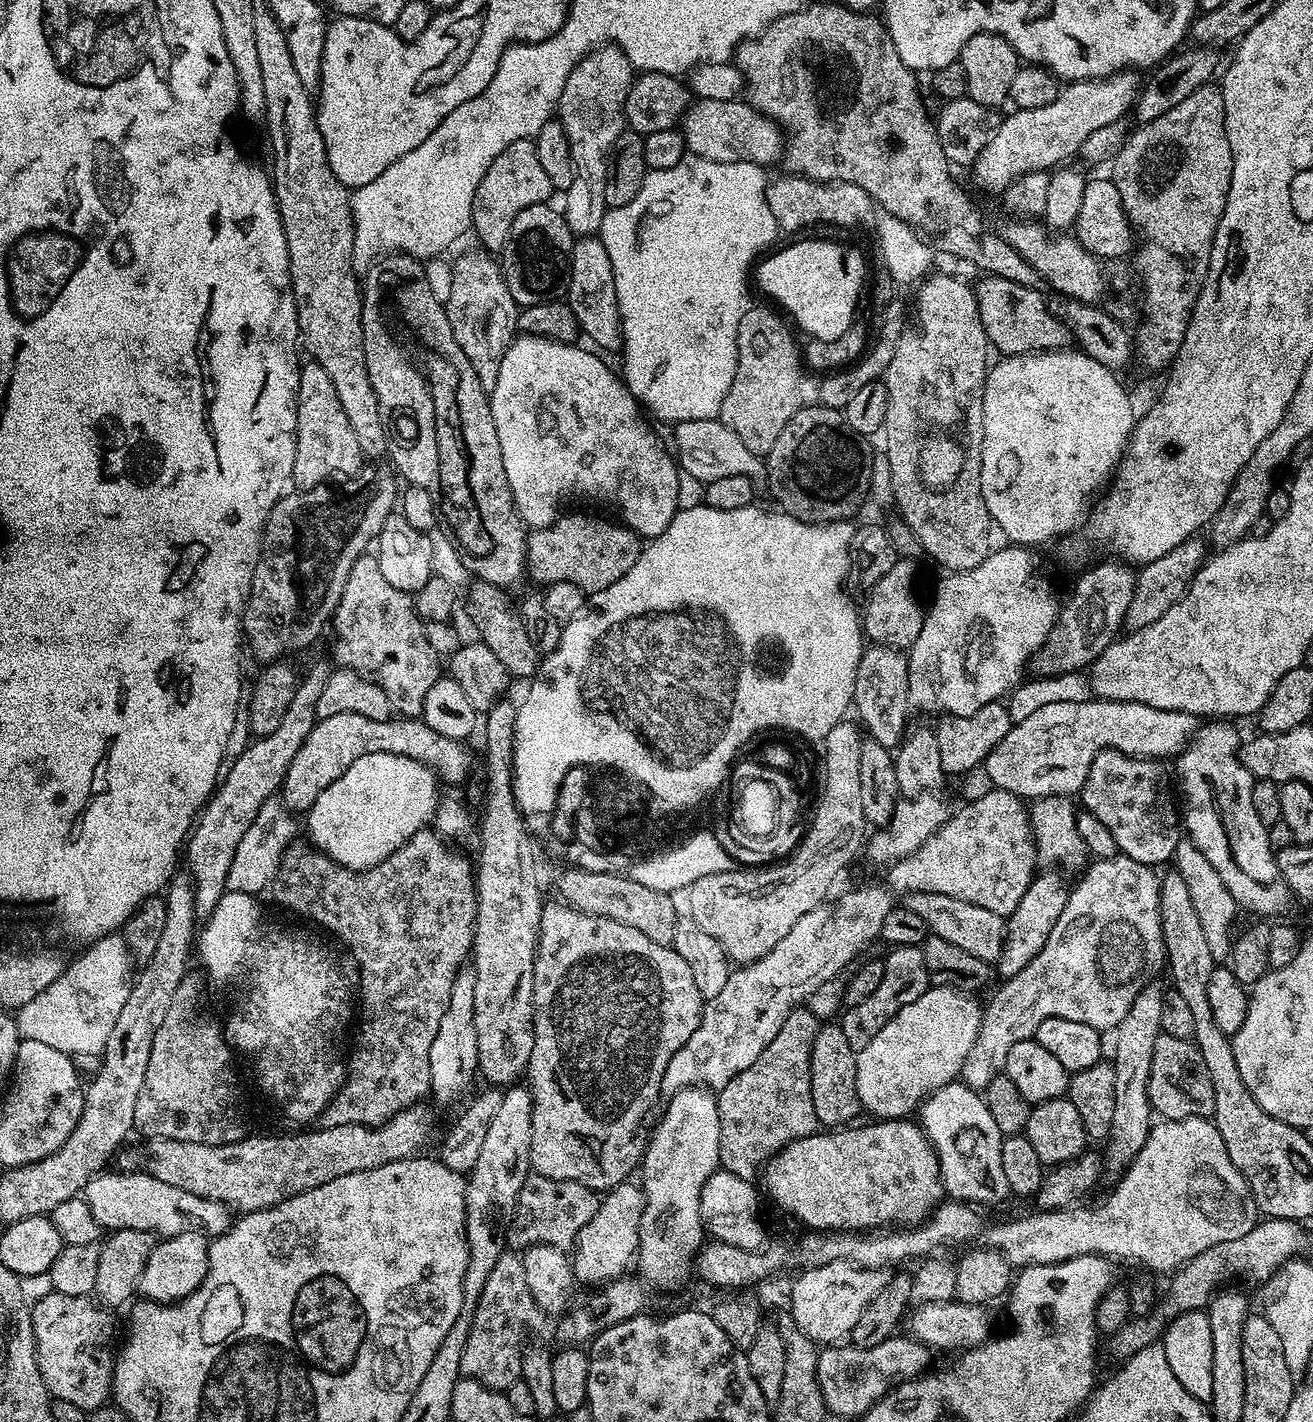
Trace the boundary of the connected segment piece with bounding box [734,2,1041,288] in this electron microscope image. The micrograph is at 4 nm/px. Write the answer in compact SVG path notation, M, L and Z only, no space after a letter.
M839 2L802 6L794 14L778 18L759 36L744 41L736 49L734 64L744 75L747 103L775 120L786 133L782 153L782 164L788 167L785 169L822 184L862 186L885 213L908 223L937 253L957 256L981 268L981 273L1001 276L1027 288L1037 287L1041 278L1030 262L1010 247L1003 235L995 236L988 229L971 200L956 185L953 169L946 154L942 154L933 117L924 109L916 85L917 73L898 58L888 25L879 15L872 15L876 14L856 12Z

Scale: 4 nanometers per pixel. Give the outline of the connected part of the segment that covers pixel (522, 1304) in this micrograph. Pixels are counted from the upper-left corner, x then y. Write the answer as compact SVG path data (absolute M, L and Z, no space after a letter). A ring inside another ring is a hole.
M506 1250L498 1262L494 1262L494 1270L490 1270L490 1278L486 1278L486 1286L482 1286L478 1307L472 1311L470 1338L466 1338L466 1350L462 1350L461 1373L467 1379L483 1384L486 1389L503 1393L514 1381L520 1379L520 1324L532 1324L541 1316L540 1308L530 1294L530 1286L526 1286L526 1270L522 1270L520 1256L515 1251Z

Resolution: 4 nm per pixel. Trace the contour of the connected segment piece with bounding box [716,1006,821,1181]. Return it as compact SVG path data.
M793 1008L774 1042L742 1074L719 1089L720 1168L755 1181L764 1165L787 1144L817 1131L814 1098L810 1098L810 1050L821 1021L807 1008Z

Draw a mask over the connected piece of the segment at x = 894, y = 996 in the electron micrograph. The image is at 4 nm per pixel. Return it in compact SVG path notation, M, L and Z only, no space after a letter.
M902 945L893 947L890 952L889 956L883 957L882 983L874 989L874 994L863 1002L845 1007L838 1020L842 1034L846 1034L850 1046L857 1053L862 1051L866 1042L870 1042L870 1038L874 1038L874 1034L878 1034L878 1030L882 1030L882 1026L886 1026L886 1022L890 1022L890 1018L894 1018L894 1014L898 1014L898 1010L902 1010L902 1006L910 1006L910 1002L922 998L930 987L923 947Z

